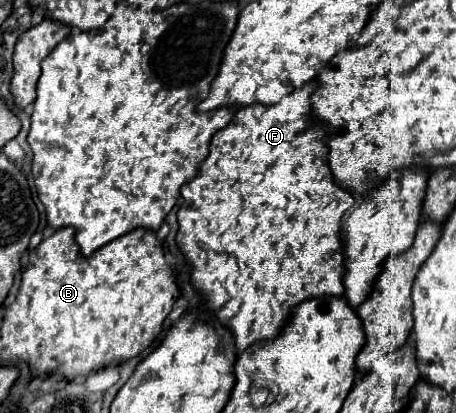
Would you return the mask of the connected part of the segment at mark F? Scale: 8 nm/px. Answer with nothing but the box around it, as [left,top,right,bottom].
[177,80,355,354]

